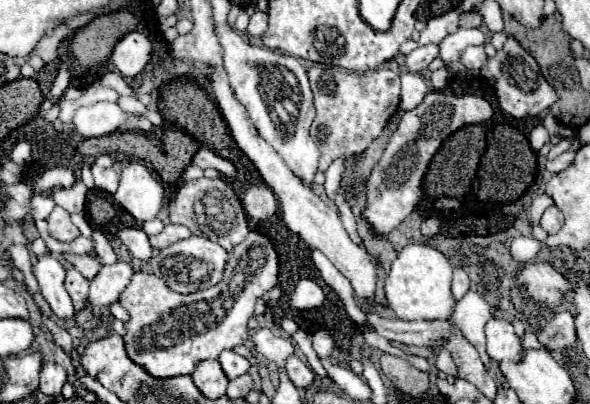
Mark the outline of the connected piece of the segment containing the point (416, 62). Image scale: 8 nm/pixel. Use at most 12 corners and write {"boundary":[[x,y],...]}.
{"boundary":[[424,45],[408,53],[408,71],[420,73],[438,55],[438,45]]}

